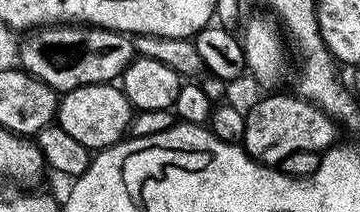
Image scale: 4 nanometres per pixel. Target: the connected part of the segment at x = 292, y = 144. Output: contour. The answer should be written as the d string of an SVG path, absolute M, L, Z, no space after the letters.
M269 92L250 109L245 116L245 131L240 145L256 162L264 166L280 167L291 152L324 152L338 141L338 123L308 98L296 93Z

